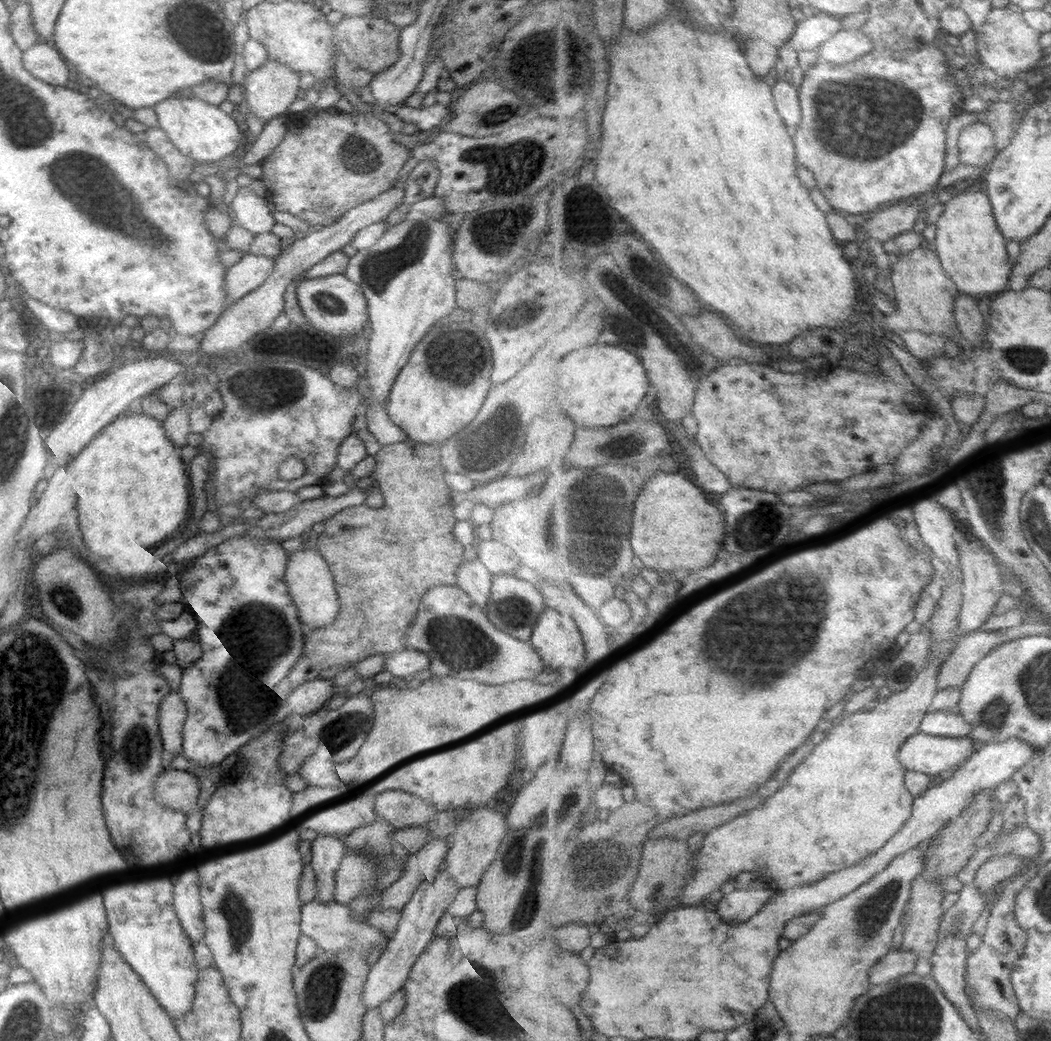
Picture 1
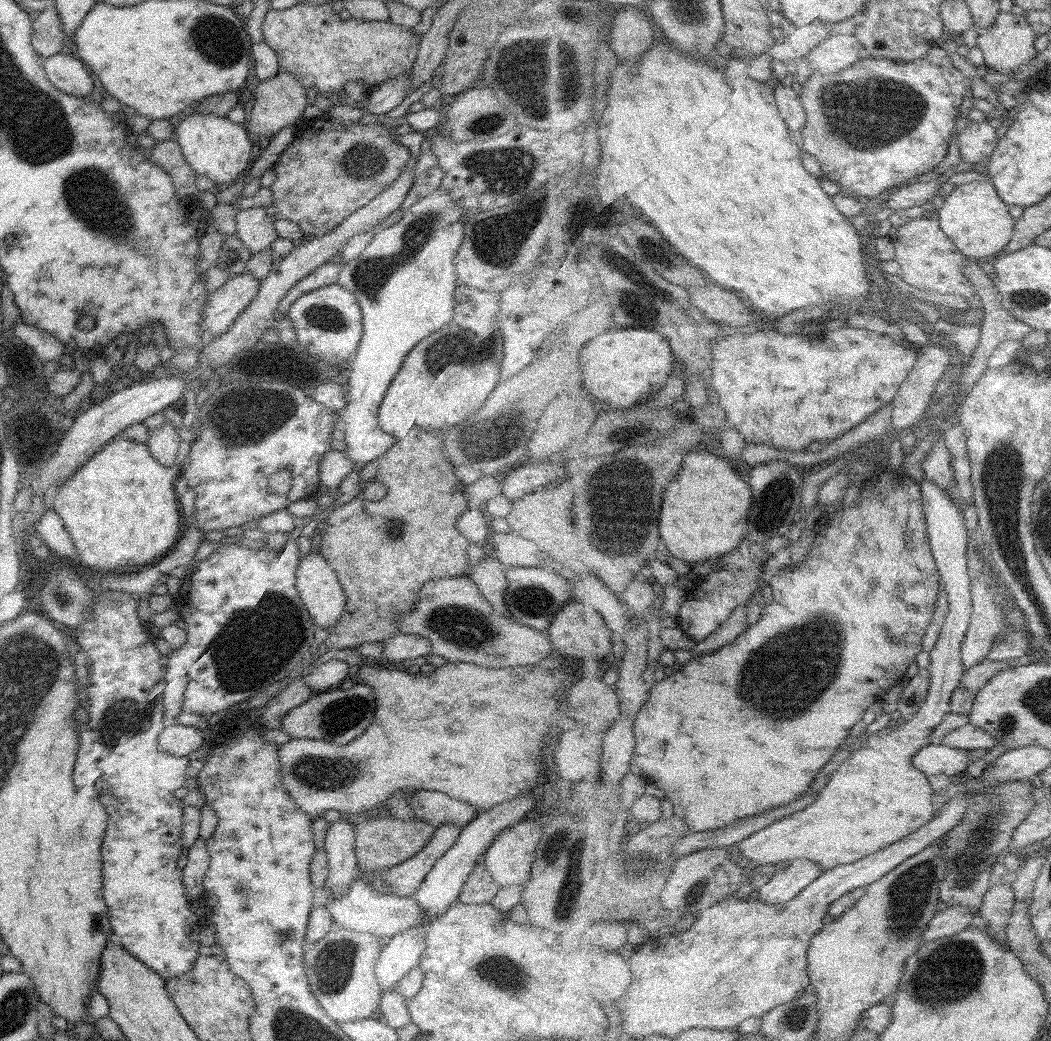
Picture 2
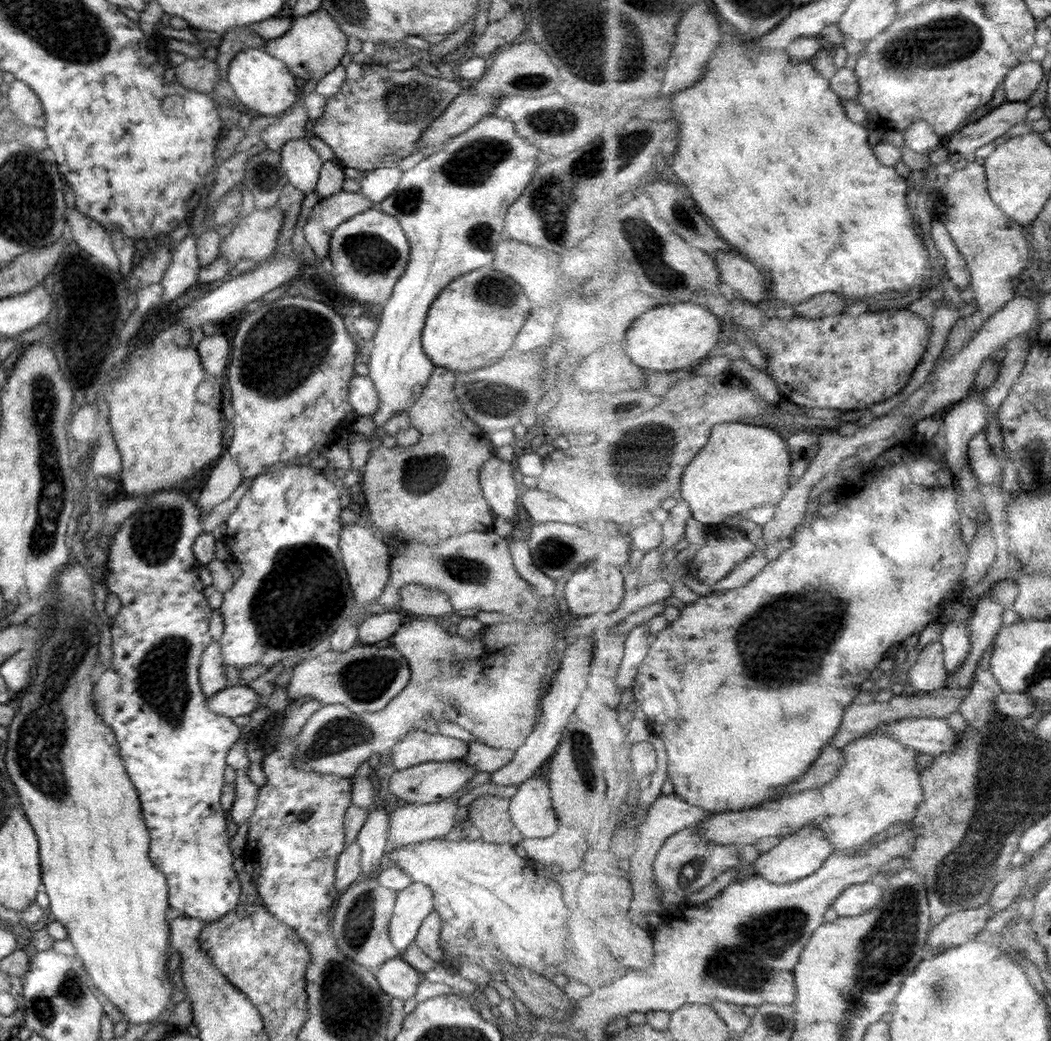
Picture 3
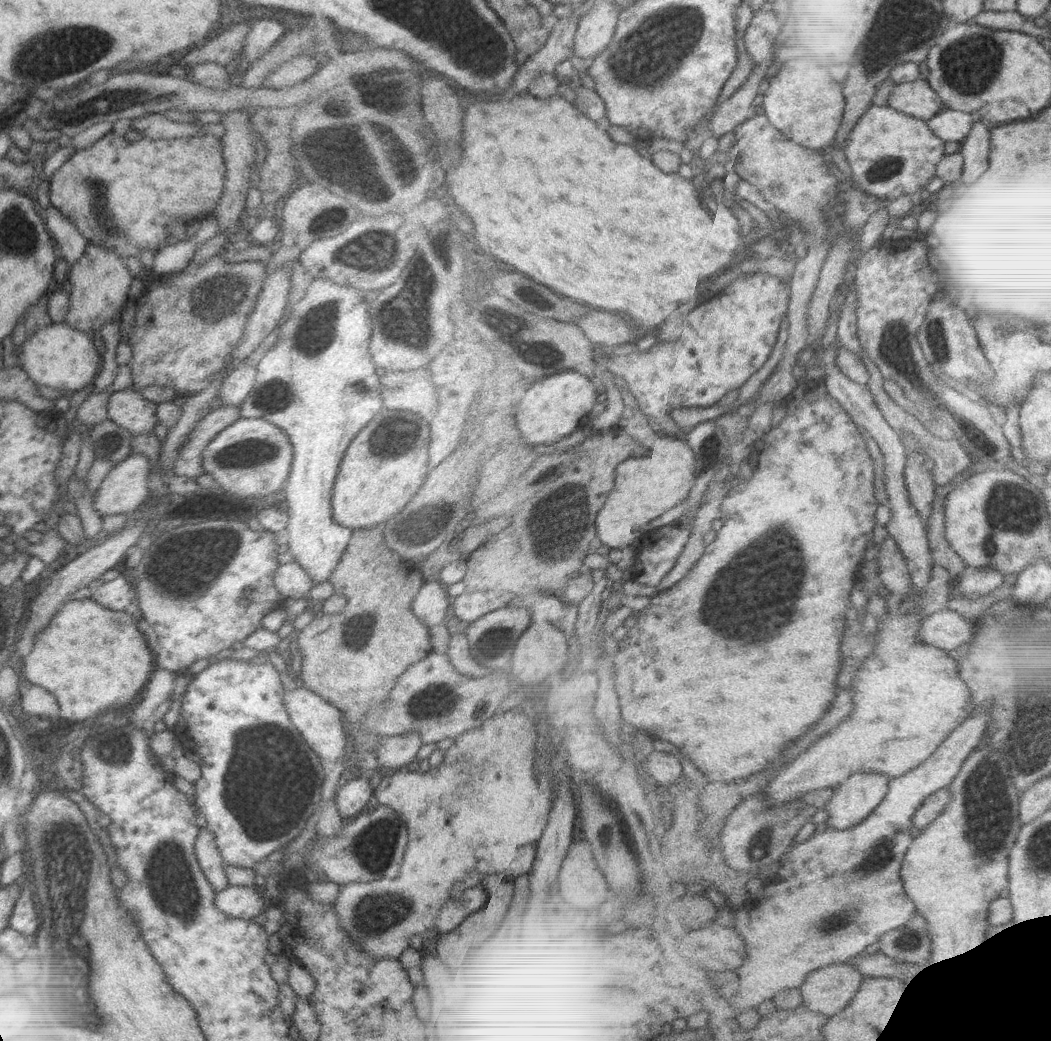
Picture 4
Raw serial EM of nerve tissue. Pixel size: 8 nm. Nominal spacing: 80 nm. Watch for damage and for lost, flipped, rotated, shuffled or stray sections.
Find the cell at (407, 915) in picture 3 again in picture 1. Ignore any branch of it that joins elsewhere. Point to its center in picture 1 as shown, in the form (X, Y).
(421, 915)

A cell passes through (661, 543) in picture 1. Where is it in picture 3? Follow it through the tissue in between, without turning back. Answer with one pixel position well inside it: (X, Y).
(744, 467)

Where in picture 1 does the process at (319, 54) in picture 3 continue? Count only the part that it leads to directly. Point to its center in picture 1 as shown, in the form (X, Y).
(270, 91)

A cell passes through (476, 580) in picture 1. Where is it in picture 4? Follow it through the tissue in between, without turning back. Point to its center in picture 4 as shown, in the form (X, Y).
(457, 650)

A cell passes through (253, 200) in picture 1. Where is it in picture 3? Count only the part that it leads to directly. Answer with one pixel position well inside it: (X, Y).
(302, 165)

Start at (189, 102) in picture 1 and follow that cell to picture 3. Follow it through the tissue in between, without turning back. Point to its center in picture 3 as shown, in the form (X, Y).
(262, 83)

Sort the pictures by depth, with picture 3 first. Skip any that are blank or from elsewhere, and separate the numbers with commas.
3, 4, 2, 1

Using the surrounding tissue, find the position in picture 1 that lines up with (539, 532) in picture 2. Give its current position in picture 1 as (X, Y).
(523, 544)

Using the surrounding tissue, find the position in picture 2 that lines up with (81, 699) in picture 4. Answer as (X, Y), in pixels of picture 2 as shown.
(94, 542)

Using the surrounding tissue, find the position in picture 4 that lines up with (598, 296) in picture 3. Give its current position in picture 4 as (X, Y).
(484, 392)

